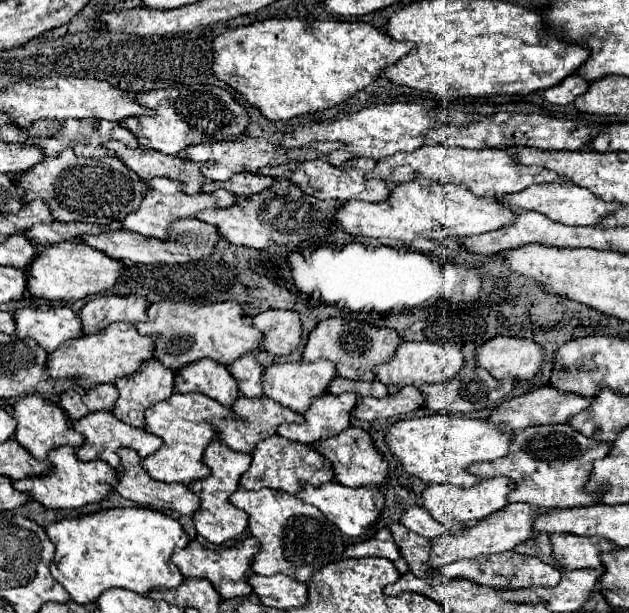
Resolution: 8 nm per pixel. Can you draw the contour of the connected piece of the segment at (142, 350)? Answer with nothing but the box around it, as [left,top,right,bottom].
[47,322,153,388]

